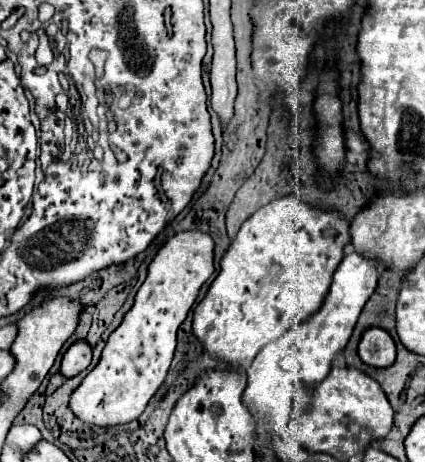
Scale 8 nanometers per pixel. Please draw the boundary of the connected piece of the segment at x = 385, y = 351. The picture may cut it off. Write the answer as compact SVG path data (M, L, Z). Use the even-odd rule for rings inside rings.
M367 328L359 340L359 358L369 366L391 366L395 362L395 342L383 328Z

